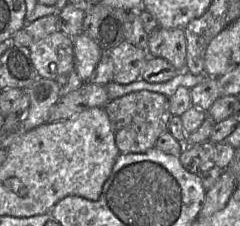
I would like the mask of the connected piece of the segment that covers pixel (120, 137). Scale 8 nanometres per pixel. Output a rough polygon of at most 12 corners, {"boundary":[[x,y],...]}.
{"boundary":[[136,91],[105,106],[120,153],[156,146],[169,98]]}

